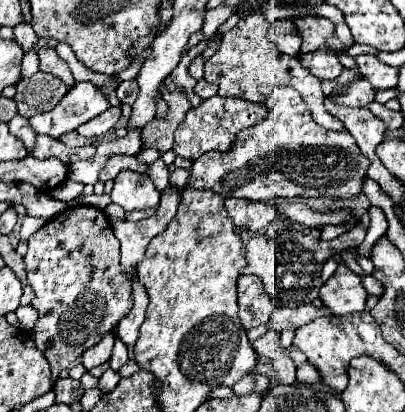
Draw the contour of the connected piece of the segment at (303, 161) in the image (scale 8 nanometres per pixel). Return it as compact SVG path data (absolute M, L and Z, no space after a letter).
M275 88L263 104L267 116L259 124L243 128L227 152L205 152L195 160L187 186L251 202L297 196L355 198L361 194L369 160L345 128L339 132L321 128L295 88Z

